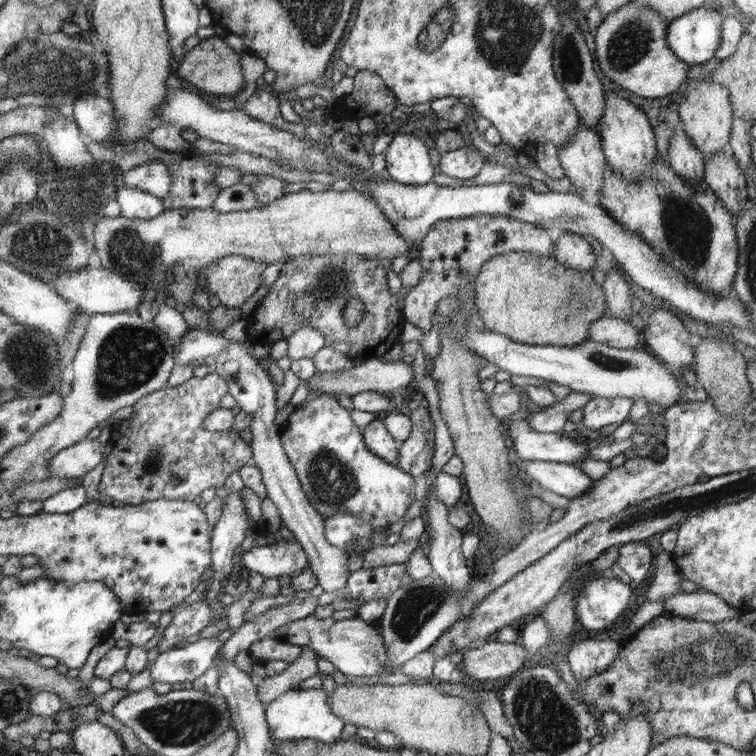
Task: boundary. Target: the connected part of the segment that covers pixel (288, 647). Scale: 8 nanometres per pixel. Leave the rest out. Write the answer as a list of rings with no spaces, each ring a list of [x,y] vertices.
[[[265,637],[263,640],[253,642],[248,651],[254,661],[265,663],[280,660],[290,665],[301,656],[302,650],[301,647]]]

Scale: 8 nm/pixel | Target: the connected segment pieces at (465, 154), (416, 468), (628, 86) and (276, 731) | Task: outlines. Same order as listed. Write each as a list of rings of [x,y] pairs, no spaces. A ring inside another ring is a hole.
[[[472,147],[442,154],[438,163],[438,174],[445,174],[462,181],[480,174],[486,157]]]
[[[426,404],[420,405],[410,412],[410,420],[413,421],[414,428],[410,436],[400,445],[396,465],[405,469],[412,476],[420,476],[430,468],[434,446],[434,423],[430,420],[430,413]]]
[[[629,2],[629,4],[622,6],[604,18],[595,30],[594,54],[598,57],[599,68],[612,82],[642,98],[661,99],[664,96],[672,95],[673,92],[682,90],[686,84],[691,65],[686,64],[669,47],[668,26],[669,21],[664,16],[660,16],[652,8],[647,8],[645,4]]]
[[[290,689],[269,704],[265,709],[265,720],[274,742],[310,739],[324,743],[337,743],[345,738],[345,720],[330,708],[329,696],[324,689]]]

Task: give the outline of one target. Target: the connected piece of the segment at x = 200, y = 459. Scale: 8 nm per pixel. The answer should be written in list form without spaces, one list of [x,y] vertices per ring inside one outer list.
[[[210,372],[206,376],[196,378],[191,377],[185,381],[181,386],[174,386],[174,388],[162,388],[162,391],[154,392],[153,395],[146,395],[142,399],[138,399],[136,404],[133,404],[133,413],[127,419],[122,419],[119,423],[115,423],[110,428],[109,446],[111,452],[108,454],[105,469],[103,470],[101,481],[98,486],[98,492],[102,497],[111,499],[112,501],[123,502],[124,504],[138,506],[142,503],[148,503],[152,500],[160,500],[166,498],[168,500],[194,500],[196,496],[200,496],[206,488],[220,488],[226,482],[226,478],[234,472],[239,470],[240,466],[245,466],[250,463],[252,452],[247,442],[244,442],[238,432],[232,430],[220,432],[218,430],[206,429],[204,426],[205,419],[208,418],[213,411],[216,411],[220,406],[220,400],[229,393],[229,384],[225,377],[220,376],[218,373]]]

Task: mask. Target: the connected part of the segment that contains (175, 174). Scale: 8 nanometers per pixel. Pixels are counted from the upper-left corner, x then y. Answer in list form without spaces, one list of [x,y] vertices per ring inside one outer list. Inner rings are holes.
[[[188,157],[180,164],[168,166],[172,184],[170,192],[162,198],[165,208],[212,208],[221,193],[214,182],[216,171],[216,162],[195,157]]]

